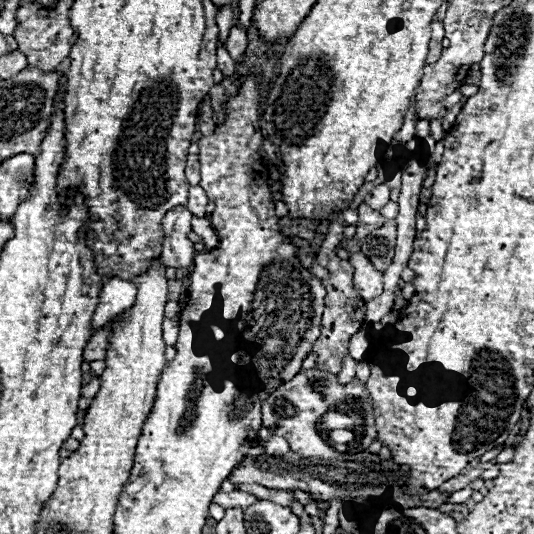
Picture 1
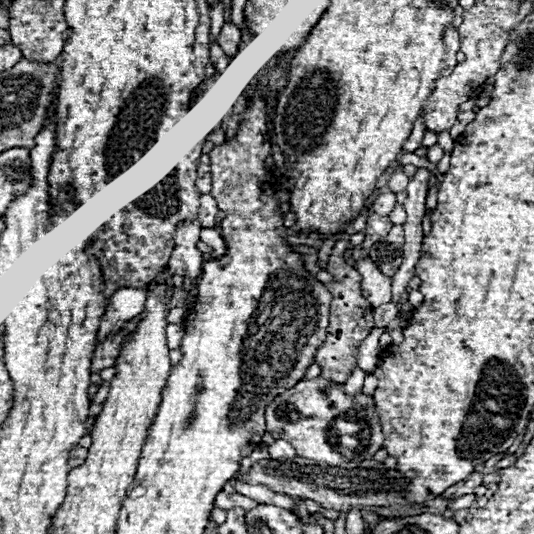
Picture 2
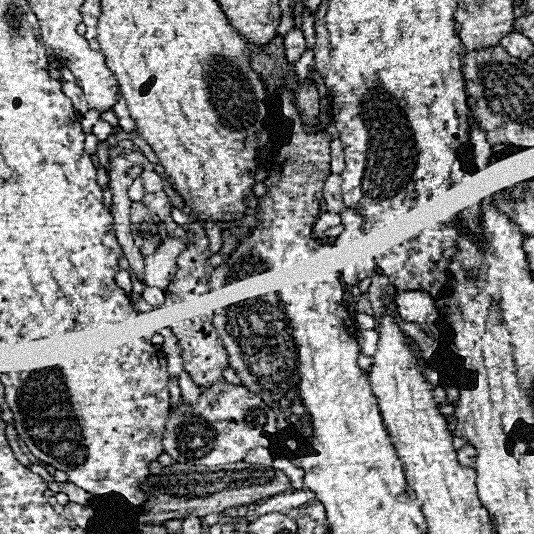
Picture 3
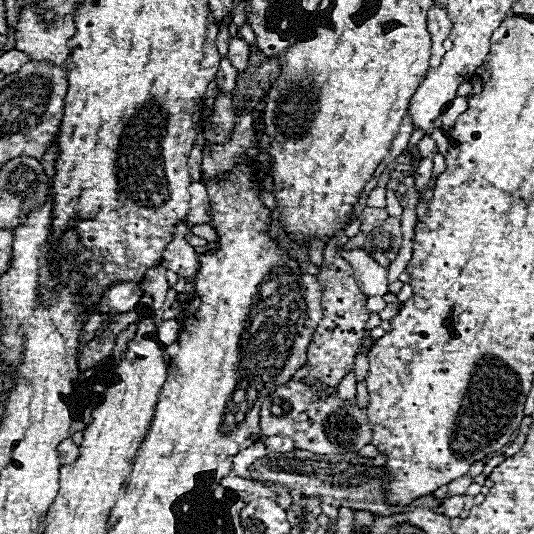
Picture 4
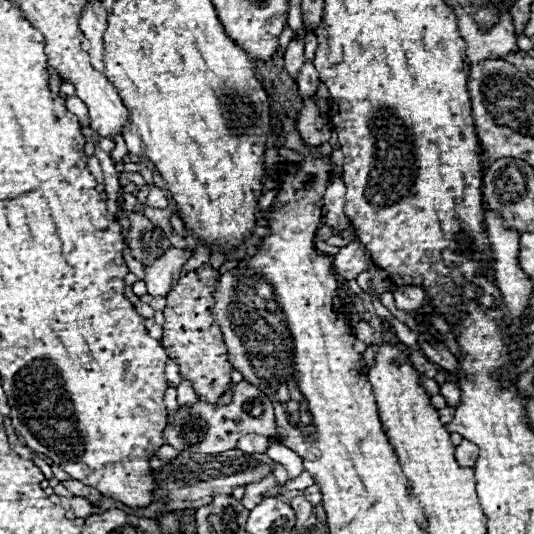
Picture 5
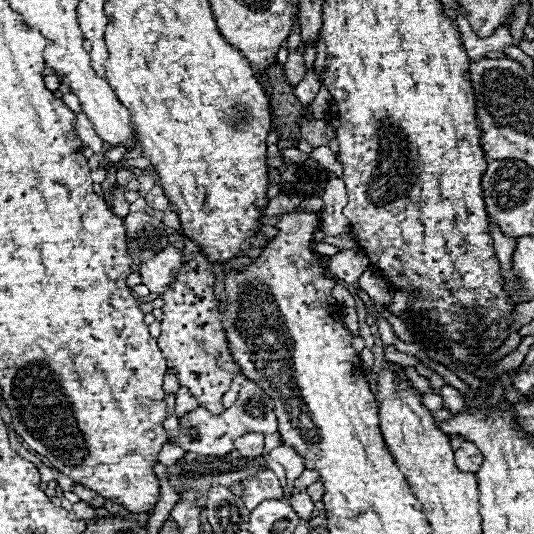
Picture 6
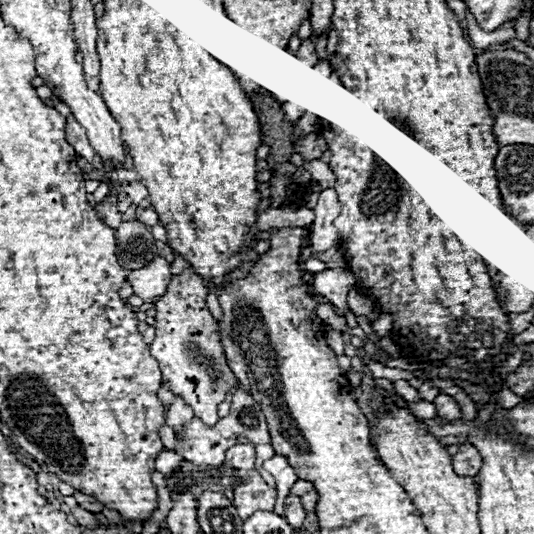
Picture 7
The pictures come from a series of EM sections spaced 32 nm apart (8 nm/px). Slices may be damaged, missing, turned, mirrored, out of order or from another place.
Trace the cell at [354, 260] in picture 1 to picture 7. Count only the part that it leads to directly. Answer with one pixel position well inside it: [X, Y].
[151, 283]

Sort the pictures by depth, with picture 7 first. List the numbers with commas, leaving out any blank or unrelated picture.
7, 6, 5, 4, 3, 2, 1

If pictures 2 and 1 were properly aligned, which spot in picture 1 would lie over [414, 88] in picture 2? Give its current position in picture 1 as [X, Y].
[403, 78]

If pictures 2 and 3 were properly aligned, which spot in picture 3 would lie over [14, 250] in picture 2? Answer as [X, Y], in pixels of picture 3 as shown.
[513, 269]

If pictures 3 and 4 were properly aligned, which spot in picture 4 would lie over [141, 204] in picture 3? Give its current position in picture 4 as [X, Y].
[387, 220]

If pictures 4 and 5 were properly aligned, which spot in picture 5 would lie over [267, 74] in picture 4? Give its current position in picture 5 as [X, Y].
[266, 74]

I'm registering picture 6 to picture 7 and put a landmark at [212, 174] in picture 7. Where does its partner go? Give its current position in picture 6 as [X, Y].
[225, 156]

